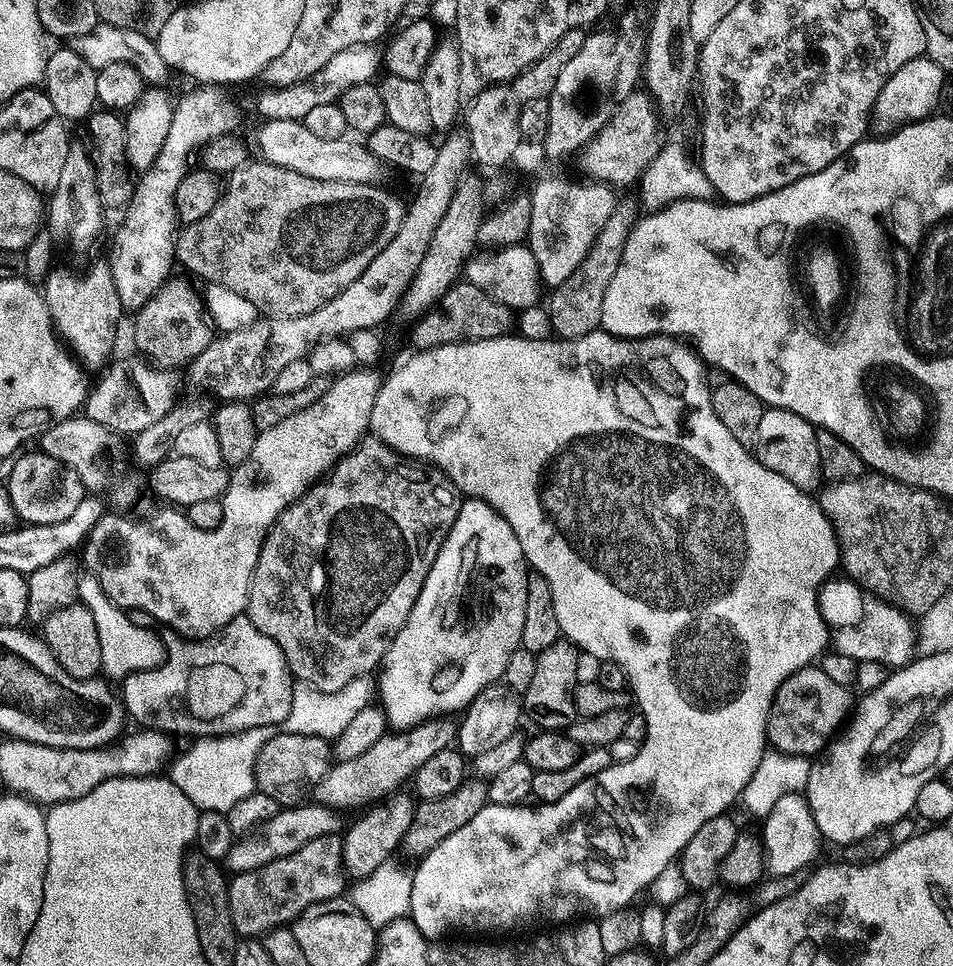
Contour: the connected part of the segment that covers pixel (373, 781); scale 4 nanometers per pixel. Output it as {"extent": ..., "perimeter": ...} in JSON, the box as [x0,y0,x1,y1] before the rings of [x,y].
{"extent":[315,714,457,810],"perimeter":[[[448,714],[433,716],[430,720],[413,724],[407,730],[389,731],[382,738],[378,738],[378,742],[374,742],[374,746],[370,746],[366,754],[358,754],[358,758],[333,763],[326,778],[318,782],[315,795],[326,798],[328,807],[337,810],[354,808],[358,804],[366,806],[386,798],[397,790],[403,789],[411,781],[418,766],[422,766],[422,762],[426,762],[431,755],[438,754],[438,750],[453,747],[456,744],[457,731],[457,721]]]}

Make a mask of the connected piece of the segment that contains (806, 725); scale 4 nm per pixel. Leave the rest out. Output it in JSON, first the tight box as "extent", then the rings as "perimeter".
{"extent":[767,666,854,757],"perimeter":[[[809,666],[790,674],[790,678],[778,686],[768,711],[767,743],[787,756],[815,757],[828,747],[849,719],[854,708],[852,694],[849,688],[838,686],[838,682],[822,674],[818,666]]]}

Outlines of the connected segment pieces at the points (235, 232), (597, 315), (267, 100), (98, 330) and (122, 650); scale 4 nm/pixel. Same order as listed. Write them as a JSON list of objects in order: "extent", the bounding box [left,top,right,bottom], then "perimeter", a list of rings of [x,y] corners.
[{"extent":[175,162,406,317],"perimeter":[[[246,162],[242,167],[228,173],[223,181],[220,197],[214,202],[214,208],[210,210],[210,214],[206,214],[206,218],[198,218],[198,222],[183,225],[177,231],[175,263],[179,267],[181,264],[186,271],[201,276],[208,284],[221,284],[226,286],[226,290],[234,290],[234,294],[242,294],[253,304],[257,313],[263,314],[265,317],[301,316],[318,310],[323,304],[330,302],[330,298],[342,294],[342,290],[346,290],[346,286],[350,286],[350,282],[354,282],[354,278],[358,278],[358,274],[362,274],[362,270],[366,270],[366,266],[370,266],[370,262],[374,262],[374,258],[378,258],[378,254],[382,254],[382,250],[386,250],[390,238],[394,238],[394,234],[398,234],[398,230],[402,226],[406,211],[405,205],[400,205],[390,193],[375,188],[375,183],[355,184],[349,180],[306,178],[306,174],[298,174],[294,170],[286,170],[282,166],[263,162],[252,163]]]},{"extent":[546,210,633,340],"perimeter":[[[617,210],[600,231],[590,254],[582,260],[582,266],[578,266],[578,270],[574,270],[574,274],[570,274],[566,282],[551,289],[552,297],[546,300],[546,307],[552,331],[559,339],[577,340],[600,328],[602,298],[606,298],[606,289],[618,270],[618,262],[622,258],[622,250],[626,246],[626,238],[632,231],[633,223],[633,217],[623,216],[623,211]]]},{"extent":[256,44,382,122],"perimeter":[[[359,44],[334,54],[322,70],[310,74],[310,78],[302,78],[302,82],[294,82],[290,86],[274,88],[264,86],[264,89],[256,96],[256,112],[261,121],[265,120],[299,120],[301,122],[318,106],[330,106],[337,103],[350,86],[362,86],[371,84],[377,79],[376,71],[382,68],[382,52],[376,44]]]},{"extent":[42,259,122,356],"perimeter":[[[107,259],[90,265],[85,272],[75,272],[72,268],[60,268],[60,266],[53,267],[42,281],[42,291],[48,313],[52,315],[55,327],[62,332],[64,330],[63,335],[69,341],[72,339],[84,352],[97,352],[100,356],[106,355],[111,350],[112,343],[116,340],[116,327],[120,324],[122,309],[118,298],[118,286],[114,286],[112,265]]]},{"extent":[77,574,164,682],"perimeter":[[[84,574],[77,579],[77,597],[79,603],[85,604],[94,617],[94,626],[98,629],[98,646],[102,646],[102,662],[100,667],[105,677],[113,676],[116,682],[123,682],[127,676],[142,670],[156,668],[164,662],[164,641],[155,636],[148,628],[135,624],[129,613],[119,608],[102,590],[98,578]]]}]

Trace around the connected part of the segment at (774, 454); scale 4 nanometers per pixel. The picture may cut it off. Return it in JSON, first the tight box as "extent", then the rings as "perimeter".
{"extent":[754,407,822,493],"perimeter":[[[765,407],[762,423],[758,426],[754,455],[762,462],[762,466],[774,470],[774,474],[782,474],[782,478],[794,482],[794,486],[798,486],[803,492],[815,493],[822,484],[816,433],[817,429],[806,422],[806,418],[790,410]]]}

